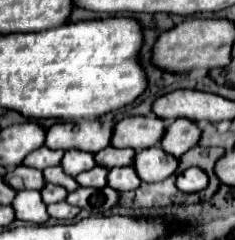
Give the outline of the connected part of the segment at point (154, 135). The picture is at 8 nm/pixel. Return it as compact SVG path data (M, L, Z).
M155 115L149 117L125 117L113 129L113 147L131 147L135 151L143 151L161 143L161 135L165 135L165 121Z

